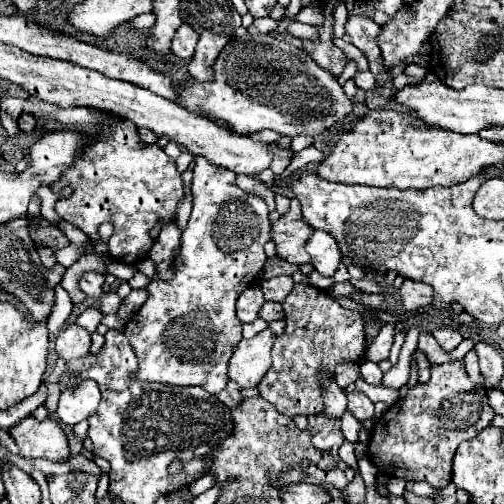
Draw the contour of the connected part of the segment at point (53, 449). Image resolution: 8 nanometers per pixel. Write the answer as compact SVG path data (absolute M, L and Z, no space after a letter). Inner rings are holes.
M27 416L9 432L15 438L23 458L45 458L51 462L65 462L71 454L69 440L61 424L53 418L45 418L41 422L33 416Z

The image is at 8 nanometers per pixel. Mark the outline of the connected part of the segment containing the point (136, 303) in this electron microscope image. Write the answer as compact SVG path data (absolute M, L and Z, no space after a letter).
M131 290L131 294L123 300L117 316L127 320L133 314L133 310L139 310L145 304L145 300L147 300L147 290Z

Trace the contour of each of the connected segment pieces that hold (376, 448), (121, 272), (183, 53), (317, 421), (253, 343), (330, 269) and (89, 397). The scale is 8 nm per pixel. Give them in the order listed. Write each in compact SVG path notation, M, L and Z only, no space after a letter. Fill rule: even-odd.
M463 360L431 364L431 380L409 388L405 398L397 400L377 418L367 456L383 476L425 480L433 488L445 488L451 482L451 464L457 446L487 428L491 420L493 410L487 404L485 388L469 380Z
M109 262L107 272L119 280L129 280L137 272L137 266L135 264L123 264L123 262Z
M183 22L183 24L177 28L177 36L173 38L171 52L177 54L179 58L191 58L193 52L195 52L197 40L199 40L199 34L197 34L187 22Z
M313 414L307 418L309 422L309 432L311 432L311 440L313 446L321 452L333 448L333 446L341 446L345 442L345 436L341 432L341 420L333 420L329 416L321 414Z
M267 328L249 340L241 340L229 360L229 378L241 388L253 388L271 368L271 346L275 334Z
M323 230L313 232L313 236L305 244L305 250L309 252L311 264L321 276L333 276L337 266L341 264L341 252L335 238Z
M87 380L79 388L61 392L57 414L63 424L75 426L77 422L87 420L97 410L99 400L101 400L101 392L97 390L97 384Z

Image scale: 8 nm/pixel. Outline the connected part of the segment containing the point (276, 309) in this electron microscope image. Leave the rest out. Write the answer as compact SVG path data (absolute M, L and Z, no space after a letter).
M265 302L261 312L259 312L259 318L263 318L265 322L273 322L273 320L281 320L283 318L283 308L279 302Z

